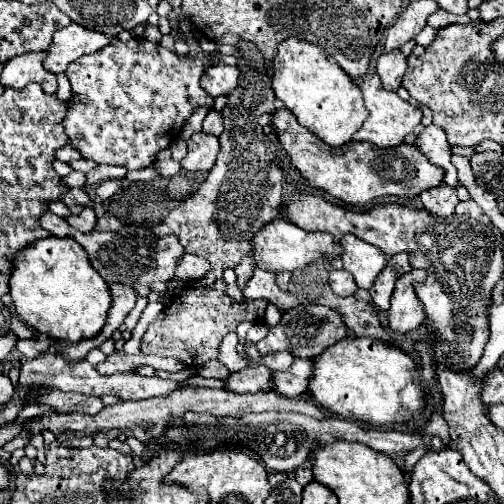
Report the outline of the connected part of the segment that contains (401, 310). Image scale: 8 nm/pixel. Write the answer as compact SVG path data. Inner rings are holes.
M412 270L396 280L396 288L388 308L388 326L394 332L410 332L416 330L424 322L424 308L414 292L412 280L424 280L424 270Z

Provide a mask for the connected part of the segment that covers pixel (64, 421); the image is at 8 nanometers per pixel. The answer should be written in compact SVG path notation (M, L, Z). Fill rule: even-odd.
M182 388L176 390L168 396L158 396L158 398L148 398L148 400L136 400L136 402L120 402L114 406L106 406L102 408L98 414L80 414L80 412L72 412L72 414L52 414L52 416L36 416L36 420L28 422L24 426L24 430L4 446L6 452L14 452L16 448L24 448L28 436L32 434L40 434L42 430L52 430L56 436L60 434L70 434L70 436L96 436L98 432L102 432L104 436L108 436L108 440L118 438L120 434L124 436L132 436L138 438L140 442L152 442L156 438L162 436L164 432L164 422L170 416L180 416L184 412L210 412L216 416L242 416L242 414L250 414L250 412L268 412L268 410L276 410L276 412L298 412L298 414L306 414L306 416L314 416L314 418L324 418L324 410L316 408L314 402L310 400L302 400L302 398L286 398L280 396L276 392L254 392L254 394L236 394L236 392L226 392L222 388Z

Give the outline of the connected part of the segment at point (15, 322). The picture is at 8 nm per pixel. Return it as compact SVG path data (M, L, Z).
M12 316L12 324L10 324L10 330L20 338L20 340L26 340L26 338L32 338L32 330L18 318L18 316Z

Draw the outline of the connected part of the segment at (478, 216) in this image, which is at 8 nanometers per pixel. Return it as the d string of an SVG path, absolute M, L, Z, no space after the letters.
M474 200L460 202L460 204L456 206L456 214L468 214L468 216L472 216L476 222L482 222L482 224L488 224L488 226L490 226L488 216L484 216L482 208L480 208L480 206L478 206Z

